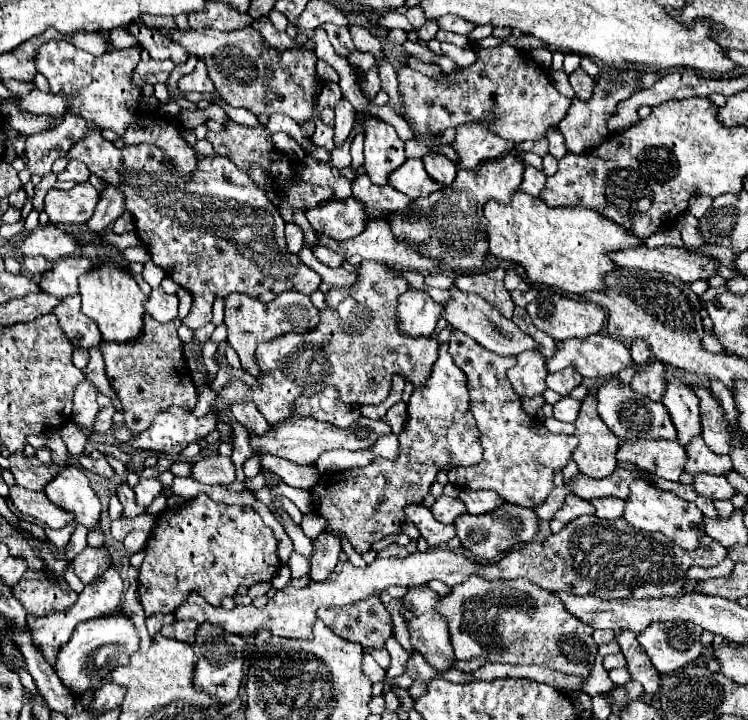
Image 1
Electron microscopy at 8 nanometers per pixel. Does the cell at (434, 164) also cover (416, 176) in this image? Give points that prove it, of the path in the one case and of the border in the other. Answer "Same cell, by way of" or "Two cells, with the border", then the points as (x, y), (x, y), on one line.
Two cells, with the border (422, 159), (427, 174), (431, 176), (433, 180), (436, 180), (436, 183), (443, 183), (444, 187)

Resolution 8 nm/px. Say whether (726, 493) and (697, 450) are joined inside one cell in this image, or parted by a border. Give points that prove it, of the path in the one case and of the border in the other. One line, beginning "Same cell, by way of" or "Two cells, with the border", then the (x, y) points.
Two cells, with the border (693, 475), (700, 474), (703, 472), (715, 473), (716, 475), (726, 475)

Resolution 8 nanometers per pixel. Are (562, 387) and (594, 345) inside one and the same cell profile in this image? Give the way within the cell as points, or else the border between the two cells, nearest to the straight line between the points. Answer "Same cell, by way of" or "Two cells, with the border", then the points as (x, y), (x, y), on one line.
Two cells, with the border (548, 373), (560, 372), (564, 369), (567, 369), (570, 366), (574, 366), (576, 368), (576, 371), (579, 372), (579, 374), (585, 379), (585, 381)

